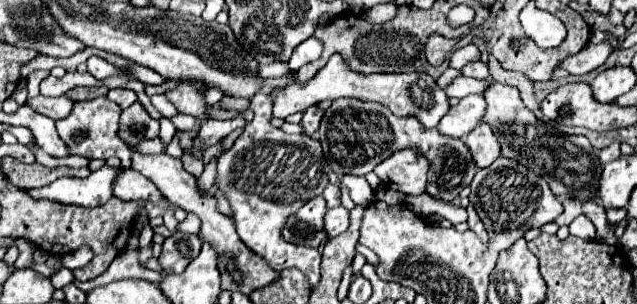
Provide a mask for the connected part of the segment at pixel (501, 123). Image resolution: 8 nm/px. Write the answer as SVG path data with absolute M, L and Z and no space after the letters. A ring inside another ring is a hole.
M491 81L483 91L483 97L487 101L487 109L481 117L481 123L487 123L493 129L493 133L497 131L501 157L513 159L541 175L549 183L553 193L571 193L571 197L581 201L593 199L597 195L597 181L601 179L599 175L603 167L597 153L585 137L569 137L555 131L555 127L541 123L523 105L519 91L511 85Z

